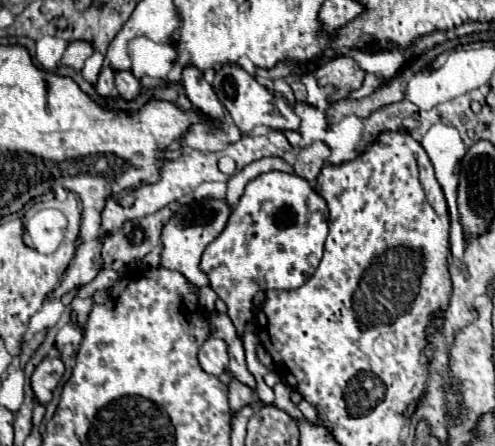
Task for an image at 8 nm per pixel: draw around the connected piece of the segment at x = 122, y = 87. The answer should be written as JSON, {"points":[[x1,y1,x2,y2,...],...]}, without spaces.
{"points":[[118,70,116,72,116,88,122,98,134,100,140,90,140,80,130,70]]}

